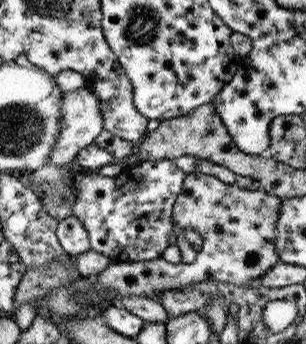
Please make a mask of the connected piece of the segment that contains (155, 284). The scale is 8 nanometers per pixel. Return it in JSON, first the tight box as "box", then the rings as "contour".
{"box":[36,173,280,320],"contour":[[[205,173],[185,174],[182,191],[173,205],[173,221],[183,229],[183,232],[186,228],[190,228],[202,236],[203,246],[197,252],[196,260],[193,263],[174,264],[162,260],[161,257],[154,261],[142,261],[142,263],[114,263],[102,273],[96,273],[94,282],[90,277],[81,275],[68,285],[57,287],[52,290],[52,293],[43,295],[44,298],[40,297],[36,300],[52,313],[54,320],[60,320],[76,316],[87,317],[86,313],[91,312],[92,307],[95,307],[96,313],[99,314],[102,309],[112,306],[118,296],[148,296],[157,299],[160,292],[181,290],[203,281],[226,282],[237,286],[250,285],[255,279],[262,277],[268,270],[280,263],[280,258],[275,250],[275,225],[279,216],[280,204],[280,197],[270,195],[264,189],[250,191],[239,188],[236,184],[226,185],[217,177]]]}

